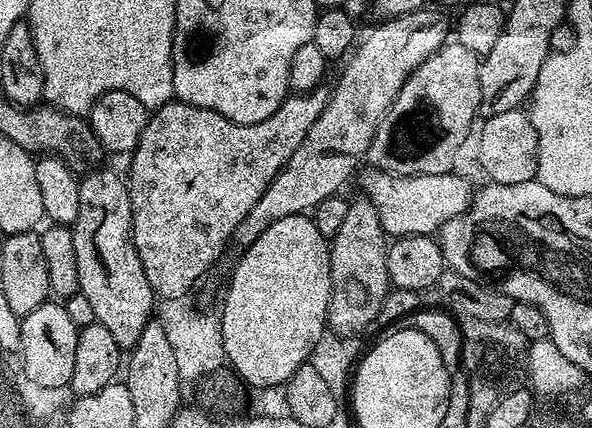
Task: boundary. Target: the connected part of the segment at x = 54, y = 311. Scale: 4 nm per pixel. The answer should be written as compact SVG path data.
M48 299L37 311L29 311L29 315L22 318L17 338L19 353L23 356L22 373L40 386L66 390L73 379L79 331L73 319L69 319L66 304L58 300Z

